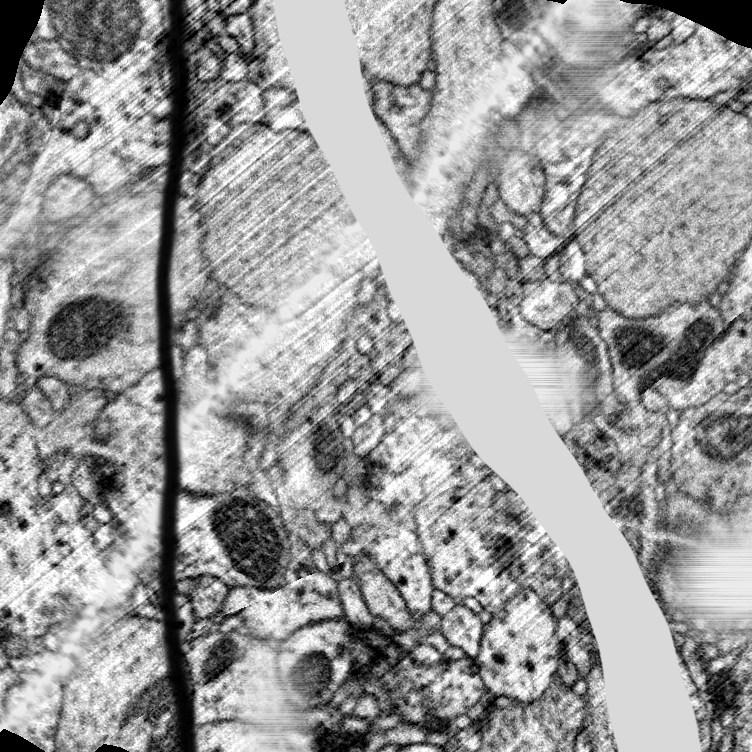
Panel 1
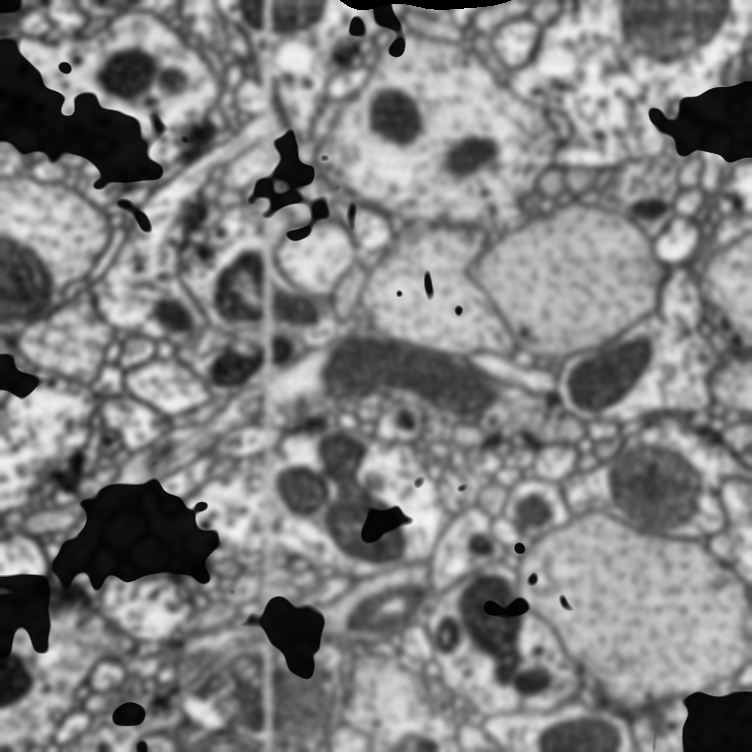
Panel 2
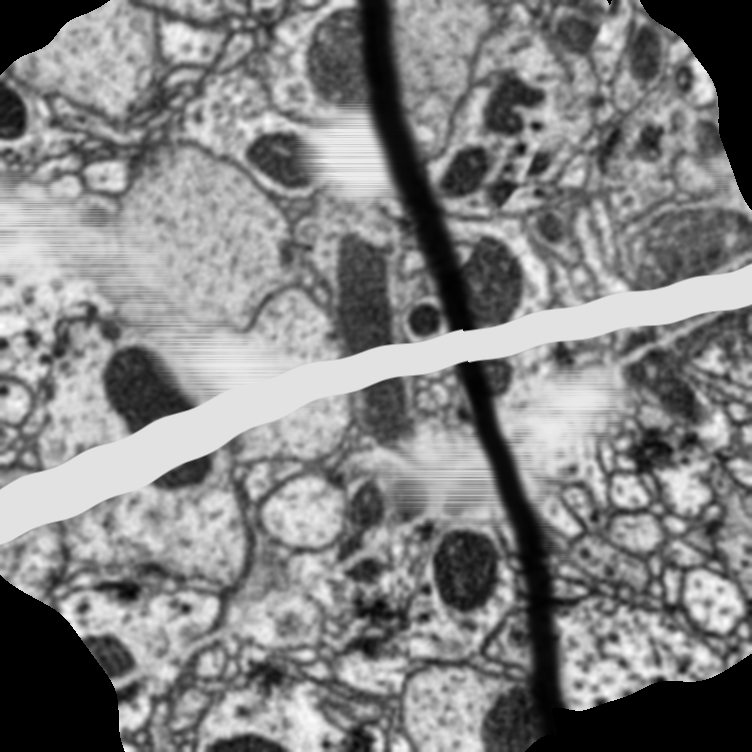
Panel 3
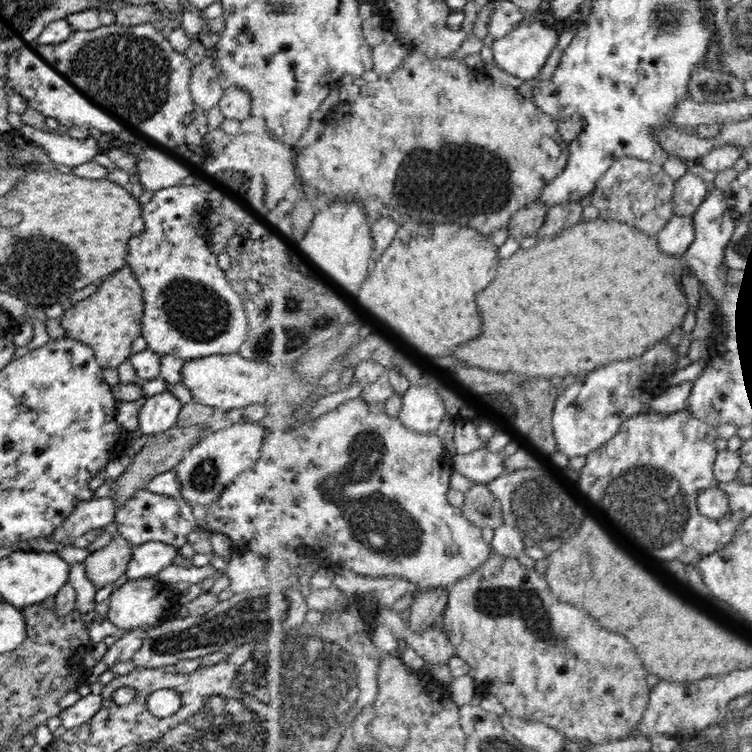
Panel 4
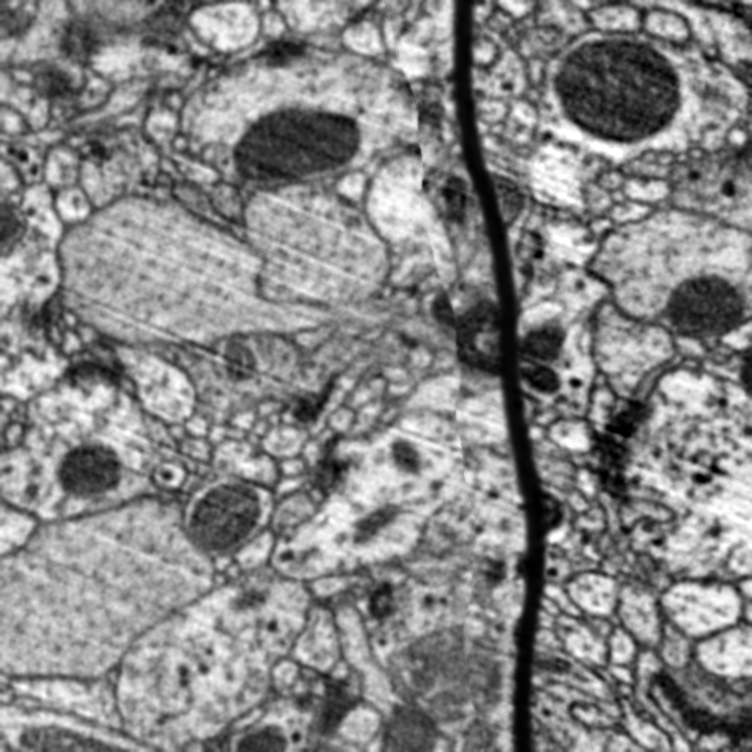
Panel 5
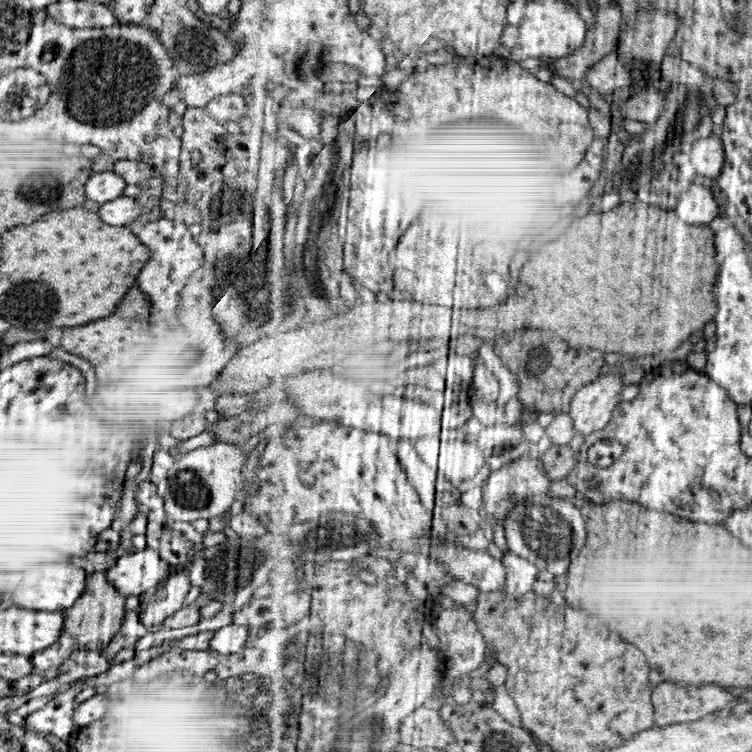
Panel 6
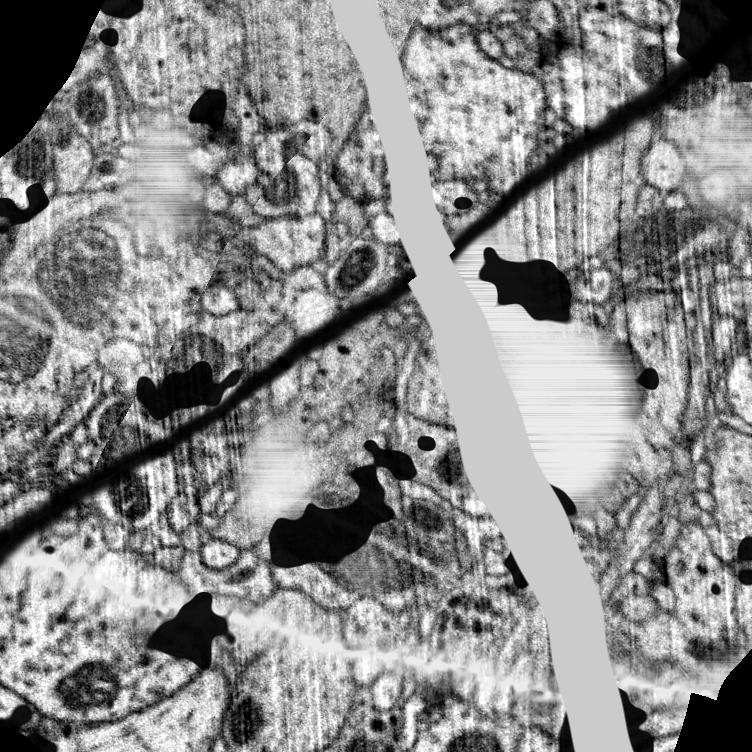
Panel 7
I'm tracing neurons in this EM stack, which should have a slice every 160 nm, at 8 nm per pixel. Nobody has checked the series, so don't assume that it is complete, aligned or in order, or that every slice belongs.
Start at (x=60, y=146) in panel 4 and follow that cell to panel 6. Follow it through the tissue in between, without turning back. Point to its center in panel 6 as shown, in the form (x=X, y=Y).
(x=104, y=187)

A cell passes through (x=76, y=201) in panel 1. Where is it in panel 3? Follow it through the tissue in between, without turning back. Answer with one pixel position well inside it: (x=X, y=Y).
(x=5, y=400)

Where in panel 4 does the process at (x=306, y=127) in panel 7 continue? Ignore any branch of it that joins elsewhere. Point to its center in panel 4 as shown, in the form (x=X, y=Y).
(x=549, y=510)

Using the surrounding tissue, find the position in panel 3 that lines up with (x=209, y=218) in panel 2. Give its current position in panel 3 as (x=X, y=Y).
(x=345, y=634)

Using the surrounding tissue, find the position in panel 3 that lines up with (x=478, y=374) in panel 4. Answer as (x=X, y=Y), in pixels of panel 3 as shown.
(x=316, y=277)

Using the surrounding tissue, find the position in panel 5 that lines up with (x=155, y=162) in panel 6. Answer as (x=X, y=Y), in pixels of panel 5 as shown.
(x=569, y=167)

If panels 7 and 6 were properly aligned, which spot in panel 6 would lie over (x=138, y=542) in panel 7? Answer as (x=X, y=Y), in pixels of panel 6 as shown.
(x=147, y=470)

